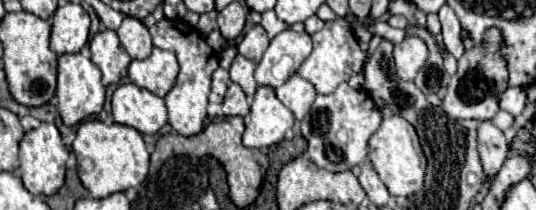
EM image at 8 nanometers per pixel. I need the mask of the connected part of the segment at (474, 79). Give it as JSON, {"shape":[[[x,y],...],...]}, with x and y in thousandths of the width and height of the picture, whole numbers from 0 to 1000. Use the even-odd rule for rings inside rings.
{"shape":[[[929,138],[907,157],[907,195],[892,224],[869,233],[854,281],[851,386],[840,386],[825,519],[840,567],[918,567],[929,538],[929,452],[948,414],[948,329],[933,262],[937,167]]]}

